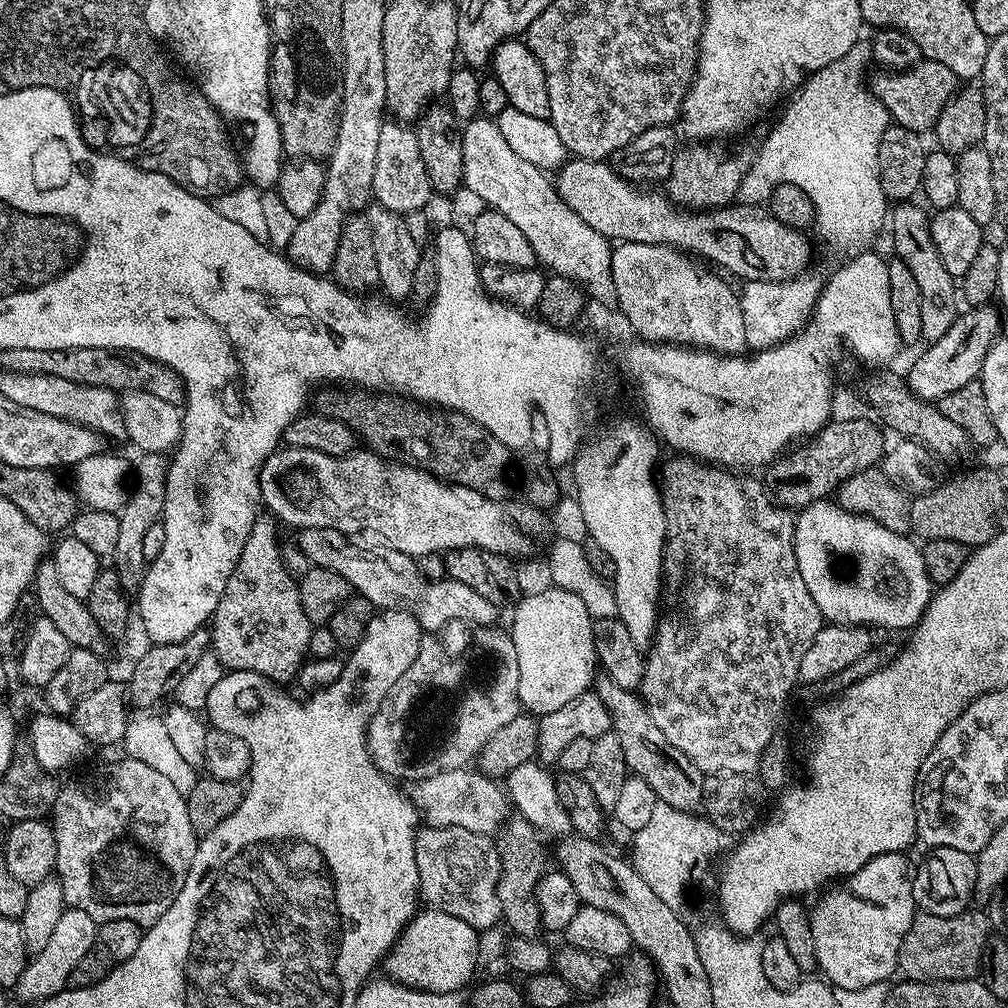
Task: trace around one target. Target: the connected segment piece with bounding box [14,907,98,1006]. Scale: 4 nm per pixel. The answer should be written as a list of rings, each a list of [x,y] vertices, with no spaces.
[[[67,907],[61,920],[53,929],[52,937],[46,942],[45,949],[35,953],[28,961],[26,970],[23,971],[22,978],[17,982],[14,994],[28,1006],[34,1006],[38,1001],[45,1001],[52,998],[67,988],[71,983],[71,976],[82,960],[89,954],[92,946],[98,940],[98,925],[96,920],[90,918],[84,910]]]

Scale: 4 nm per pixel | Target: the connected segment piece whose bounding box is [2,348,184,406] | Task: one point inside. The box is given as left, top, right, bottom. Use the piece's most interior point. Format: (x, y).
(122, 372)

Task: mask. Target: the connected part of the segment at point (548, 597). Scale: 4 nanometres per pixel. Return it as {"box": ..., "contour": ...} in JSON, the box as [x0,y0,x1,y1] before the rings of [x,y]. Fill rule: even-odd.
{"box":[510,586,598,718],"contour":[[[555,586],[547,587],[541,592],[532,592],[529,596],[521,595],[515,601],[517,604],[512,612],[512,628],[510,627],[514,650],[518,650],[518,698],[523,711],[537,718],[562,710],[562,706],[570,706],[570,702],[593,687],[598,676],[592,633],[593,616],[588,613],[578,594],[570,594],[570,590]]]}

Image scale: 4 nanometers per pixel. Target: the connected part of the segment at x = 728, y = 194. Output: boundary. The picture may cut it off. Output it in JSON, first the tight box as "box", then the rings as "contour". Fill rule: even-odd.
{"box":[662,142,750,210],"contour":[[[696,142],[693,143],[691,146],[692,148],[684,148],[681,147],[679,151],[677,151],[676,157],[674,158],[674,166],[670,170],[670,174],[668,175],[667,180],[663,181],[662,188],[663,191],[666,193],[669,200],[672,201],[674,204],[680,205],[681,208],[685,210],[711,210],[714,208],[726,208],[729,204],[733,203],[737,199],[737,196],[740,192],[740,187],[742,186],[742,178],[746,178],[746,174],[748,173],[748,165],[750,163],[750,156],[749,153],[744,152],[736,152],[731,156],[730,153],[727,152],[724,148],[716,148],[720,146],[713,146],[711,143],[708,142]]]}

